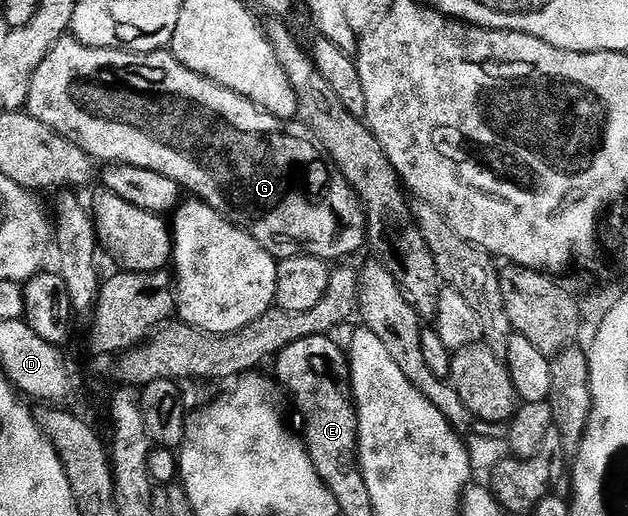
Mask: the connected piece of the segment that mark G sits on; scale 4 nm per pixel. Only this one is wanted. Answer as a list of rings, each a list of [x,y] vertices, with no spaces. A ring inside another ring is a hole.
[[[65,36],[45,56],[45,60],[41,60],[31,81],[25,110],[37,120],[41,120],[41,124],[55,130],[65,140],[84,150],[93,160],[99,161],[100,158],[100,163],[103,164],[124,162],[137,168],[149,168],[149,172],[161,172],[161,176],[169,176],[169,180],[176,182],[186,193],[187,190],[191,193],[188,195],[213,208],[213,212],[229,220],[232,226],[241,228],[246,234],[253,236],[253,240],[257,240],[257,244],[261,244],[261,248],[265,248],[265,252],[269,252],[276,260],[292,258],[298,254],[332,260],[331,258],[347,258],[359,249],[364,249],[367,241],[367,215],[363,213],[363,203],[359,201],[355,189],[347,183],[345,176],[341,176],[335,163],[327,157],[322,146],[306,132],[294,134],[284,119],[265,112],[257,104],[245,100],[245,96],[185,68],[166,49],[154,50],[148,54],[134,54],[132,50],[106,50],[96,46],[84,46],[74,36]]]

